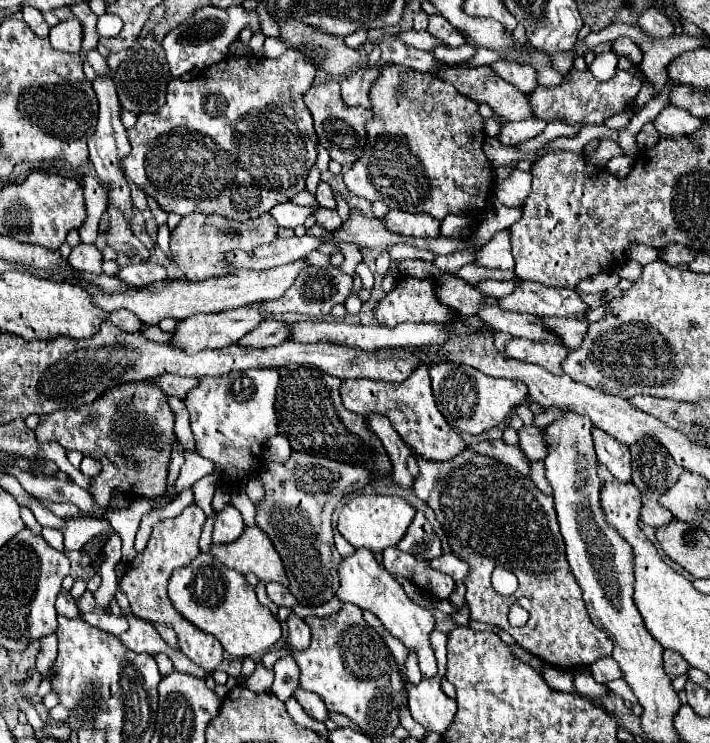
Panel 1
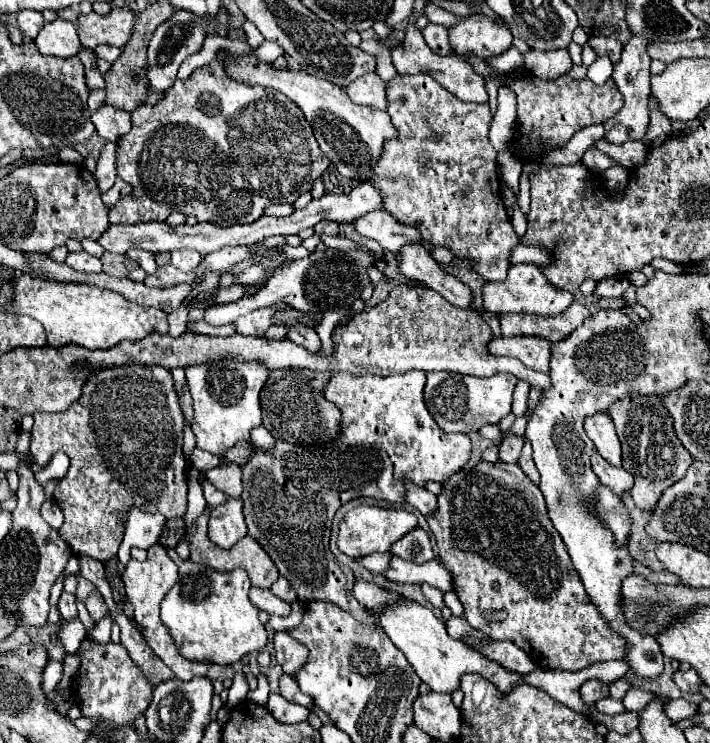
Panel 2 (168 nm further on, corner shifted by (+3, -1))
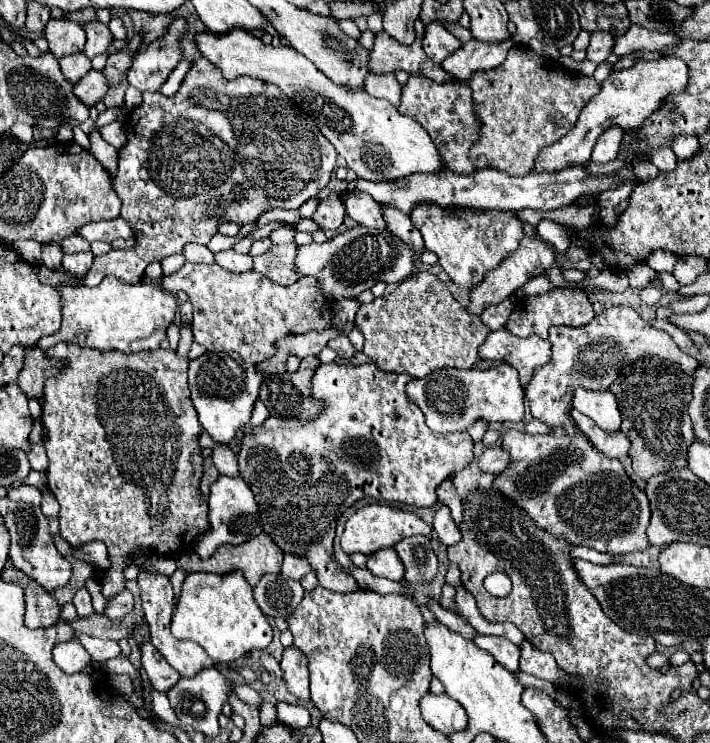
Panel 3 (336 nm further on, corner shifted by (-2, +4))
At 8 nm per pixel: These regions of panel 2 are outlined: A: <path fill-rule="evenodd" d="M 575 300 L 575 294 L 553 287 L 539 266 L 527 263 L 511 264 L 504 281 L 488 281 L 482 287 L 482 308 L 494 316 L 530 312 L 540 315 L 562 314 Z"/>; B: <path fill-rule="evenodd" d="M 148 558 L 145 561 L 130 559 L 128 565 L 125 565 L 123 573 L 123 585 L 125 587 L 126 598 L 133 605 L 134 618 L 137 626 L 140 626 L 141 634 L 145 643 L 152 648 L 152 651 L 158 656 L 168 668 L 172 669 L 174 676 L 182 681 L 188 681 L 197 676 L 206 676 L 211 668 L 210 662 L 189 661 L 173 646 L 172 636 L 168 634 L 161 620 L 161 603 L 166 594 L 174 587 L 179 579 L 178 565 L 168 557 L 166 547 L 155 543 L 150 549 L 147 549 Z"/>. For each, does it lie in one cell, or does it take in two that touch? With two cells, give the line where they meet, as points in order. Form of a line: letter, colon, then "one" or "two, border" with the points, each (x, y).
A: one
B: one

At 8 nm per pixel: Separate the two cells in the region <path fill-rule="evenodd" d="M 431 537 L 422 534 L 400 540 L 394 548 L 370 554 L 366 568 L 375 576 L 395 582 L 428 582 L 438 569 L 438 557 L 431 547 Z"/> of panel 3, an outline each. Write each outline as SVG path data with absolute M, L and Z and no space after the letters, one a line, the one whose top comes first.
M422 534L400 540L394 550L405 566L405 581L428 582L438 569L438 557L431 547L431 537Z
M394 548L377 550L370 554L366 561L366 568L375 576L382 576L395 582L405 581L405 566L401 558L398 558Z

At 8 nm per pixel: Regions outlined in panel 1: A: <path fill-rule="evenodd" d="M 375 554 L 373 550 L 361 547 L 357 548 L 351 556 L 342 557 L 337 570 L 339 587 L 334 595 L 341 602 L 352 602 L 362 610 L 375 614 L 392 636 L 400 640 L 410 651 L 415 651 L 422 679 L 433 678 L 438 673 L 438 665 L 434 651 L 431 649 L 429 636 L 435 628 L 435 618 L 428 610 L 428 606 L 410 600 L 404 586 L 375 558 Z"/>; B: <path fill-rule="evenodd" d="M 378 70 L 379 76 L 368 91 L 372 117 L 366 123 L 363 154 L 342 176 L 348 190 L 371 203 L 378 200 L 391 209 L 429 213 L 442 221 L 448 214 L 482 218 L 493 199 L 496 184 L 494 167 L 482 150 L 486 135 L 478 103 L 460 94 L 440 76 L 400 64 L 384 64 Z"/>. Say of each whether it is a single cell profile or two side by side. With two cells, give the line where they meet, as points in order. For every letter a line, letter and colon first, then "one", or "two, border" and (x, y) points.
A: one
B: one

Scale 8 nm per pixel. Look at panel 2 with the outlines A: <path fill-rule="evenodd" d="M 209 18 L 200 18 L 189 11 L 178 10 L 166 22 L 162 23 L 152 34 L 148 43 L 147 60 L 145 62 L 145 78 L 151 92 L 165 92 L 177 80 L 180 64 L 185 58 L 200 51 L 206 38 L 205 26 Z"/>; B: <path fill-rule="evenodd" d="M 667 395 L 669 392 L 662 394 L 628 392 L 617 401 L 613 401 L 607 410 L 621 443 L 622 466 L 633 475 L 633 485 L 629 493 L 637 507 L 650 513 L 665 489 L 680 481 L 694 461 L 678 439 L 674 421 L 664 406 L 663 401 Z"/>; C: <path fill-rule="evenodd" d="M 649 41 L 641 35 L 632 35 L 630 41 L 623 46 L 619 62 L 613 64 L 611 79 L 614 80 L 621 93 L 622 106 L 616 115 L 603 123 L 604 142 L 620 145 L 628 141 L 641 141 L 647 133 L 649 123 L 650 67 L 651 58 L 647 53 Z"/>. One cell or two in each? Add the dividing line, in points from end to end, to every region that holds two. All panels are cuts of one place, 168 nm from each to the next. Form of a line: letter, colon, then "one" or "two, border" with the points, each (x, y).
A: one
B: one
C: one

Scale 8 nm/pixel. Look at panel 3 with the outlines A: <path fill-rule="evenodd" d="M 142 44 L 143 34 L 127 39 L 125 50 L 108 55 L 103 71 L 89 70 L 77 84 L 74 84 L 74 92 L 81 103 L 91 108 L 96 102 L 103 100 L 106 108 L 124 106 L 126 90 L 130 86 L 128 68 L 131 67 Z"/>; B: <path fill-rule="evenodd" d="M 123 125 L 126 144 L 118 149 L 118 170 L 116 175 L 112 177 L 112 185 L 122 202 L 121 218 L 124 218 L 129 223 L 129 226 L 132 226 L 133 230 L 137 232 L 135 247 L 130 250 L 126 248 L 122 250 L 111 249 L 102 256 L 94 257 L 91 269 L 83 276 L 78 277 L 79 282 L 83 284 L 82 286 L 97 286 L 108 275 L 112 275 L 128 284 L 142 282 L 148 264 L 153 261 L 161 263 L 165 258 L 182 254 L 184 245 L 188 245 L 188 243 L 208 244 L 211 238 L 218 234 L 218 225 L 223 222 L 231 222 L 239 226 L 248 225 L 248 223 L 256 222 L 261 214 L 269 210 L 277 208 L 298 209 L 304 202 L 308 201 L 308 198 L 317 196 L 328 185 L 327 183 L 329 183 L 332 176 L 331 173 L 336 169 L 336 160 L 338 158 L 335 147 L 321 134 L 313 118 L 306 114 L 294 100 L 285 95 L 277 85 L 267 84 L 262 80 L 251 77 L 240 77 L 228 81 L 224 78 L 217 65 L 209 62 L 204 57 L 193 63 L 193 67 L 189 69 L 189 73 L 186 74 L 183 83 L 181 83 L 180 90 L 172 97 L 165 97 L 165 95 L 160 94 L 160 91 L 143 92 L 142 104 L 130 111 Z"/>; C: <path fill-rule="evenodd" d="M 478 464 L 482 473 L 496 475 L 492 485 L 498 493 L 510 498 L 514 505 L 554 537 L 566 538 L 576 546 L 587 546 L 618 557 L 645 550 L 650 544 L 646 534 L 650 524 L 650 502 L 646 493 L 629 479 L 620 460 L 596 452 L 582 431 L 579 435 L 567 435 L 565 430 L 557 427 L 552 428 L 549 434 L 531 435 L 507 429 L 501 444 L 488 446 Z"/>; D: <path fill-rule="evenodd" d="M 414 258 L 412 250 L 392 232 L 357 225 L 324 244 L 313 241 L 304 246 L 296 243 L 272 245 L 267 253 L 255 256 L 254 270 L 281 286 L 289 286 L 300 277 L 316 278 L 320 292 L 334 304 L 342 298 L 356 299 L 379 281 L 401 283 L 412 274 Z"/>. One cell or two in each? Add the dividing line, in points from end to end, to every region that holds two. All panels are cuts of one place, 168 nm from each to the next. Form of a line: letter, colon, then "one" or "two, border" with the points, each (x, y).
A: two, border (102, 71), (107, 83), (107, 90), (102, 99)
B: one
C: two, border (499, 445), (509, 455), (509, 465), (496, 475)
D: two, border (298, 246), (293, 258), (293, 270), (299, 277)

